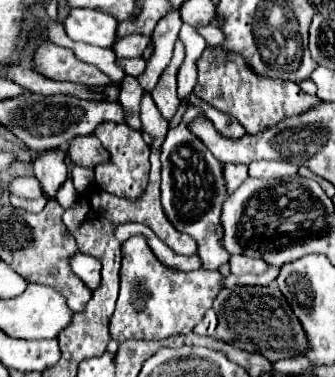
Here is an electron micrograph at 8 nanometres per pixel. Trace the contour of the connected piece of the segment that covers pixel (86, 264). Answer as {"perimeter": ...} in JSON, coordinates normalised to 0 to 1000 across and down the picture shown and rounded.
{"perimeter":[[[233,668],[215,690],[215,716],[227,732],[245,737],[245,748],[269,764],[269,769],[287,769],[299,759],[299,695],[281,684],[281,679],[263,679],[263,674],[245,674]]]}

